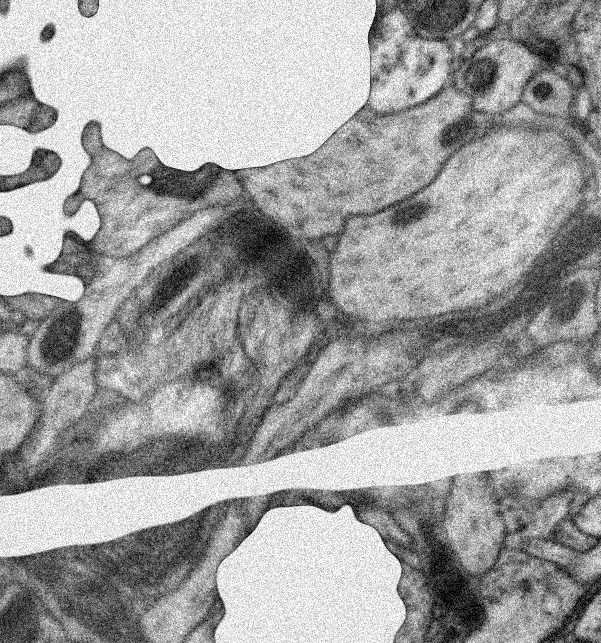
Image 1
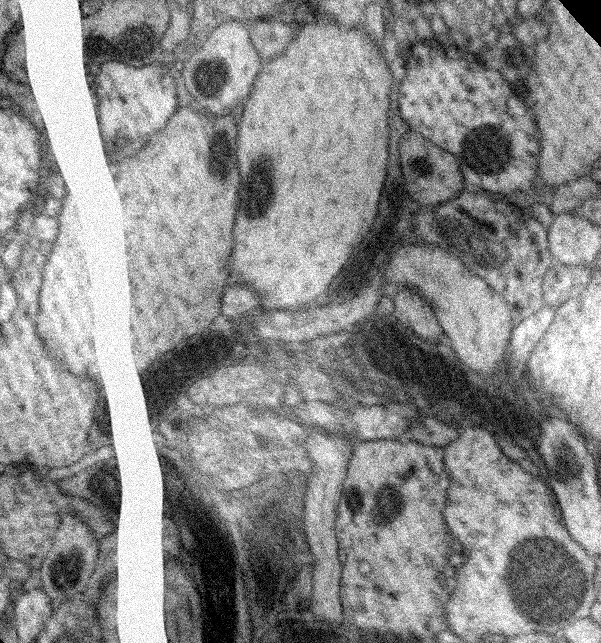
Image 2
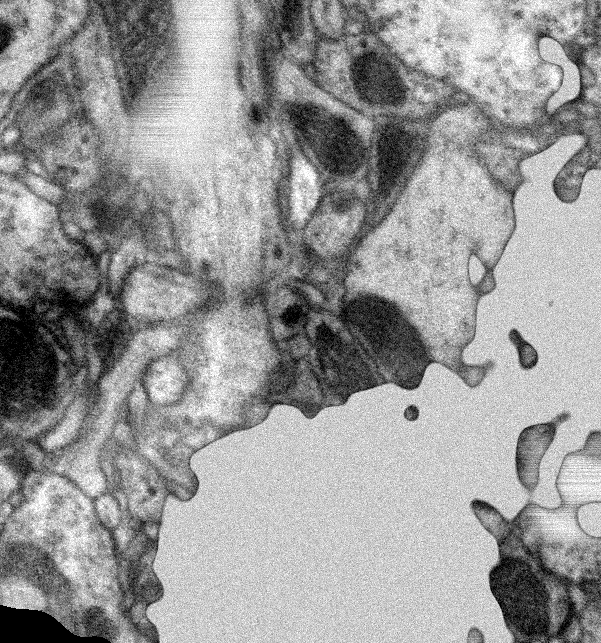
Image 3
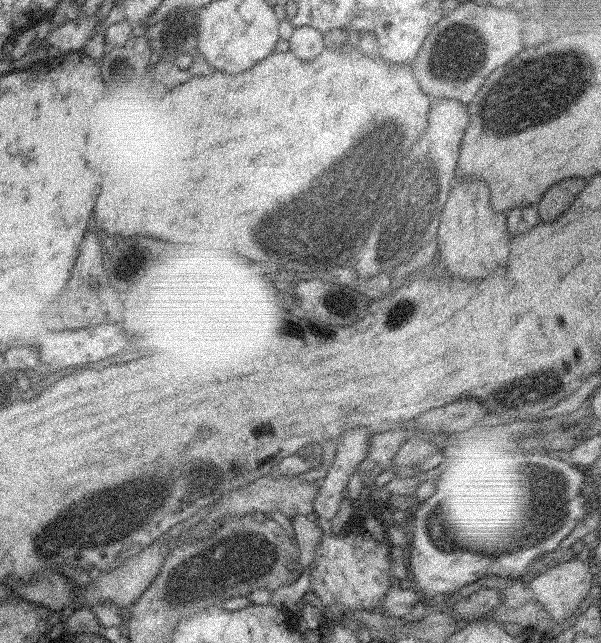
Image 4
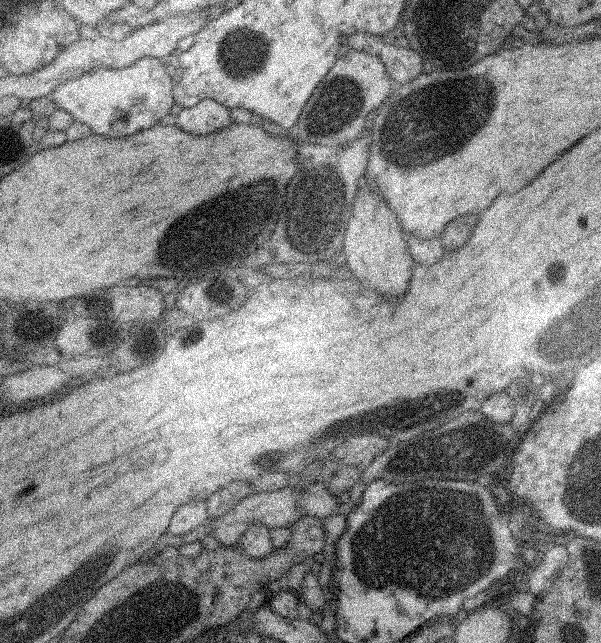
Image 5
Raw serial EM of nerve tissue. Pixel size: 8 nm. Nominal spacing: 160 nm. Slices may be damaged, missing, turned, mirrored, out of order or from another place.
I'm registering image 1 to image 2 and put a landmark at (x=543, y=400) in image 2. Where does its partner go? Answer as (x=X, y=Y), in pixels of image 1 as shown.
(x=479, y=591)

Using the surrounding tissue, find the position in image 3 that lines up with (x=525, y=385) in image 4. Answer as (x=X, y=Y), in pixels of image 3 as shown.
(x=158, y=441)

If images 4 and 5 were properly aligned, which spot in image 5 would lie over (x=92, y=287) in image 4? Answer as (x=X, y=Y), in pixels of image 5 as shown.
(x=5, y=332)

